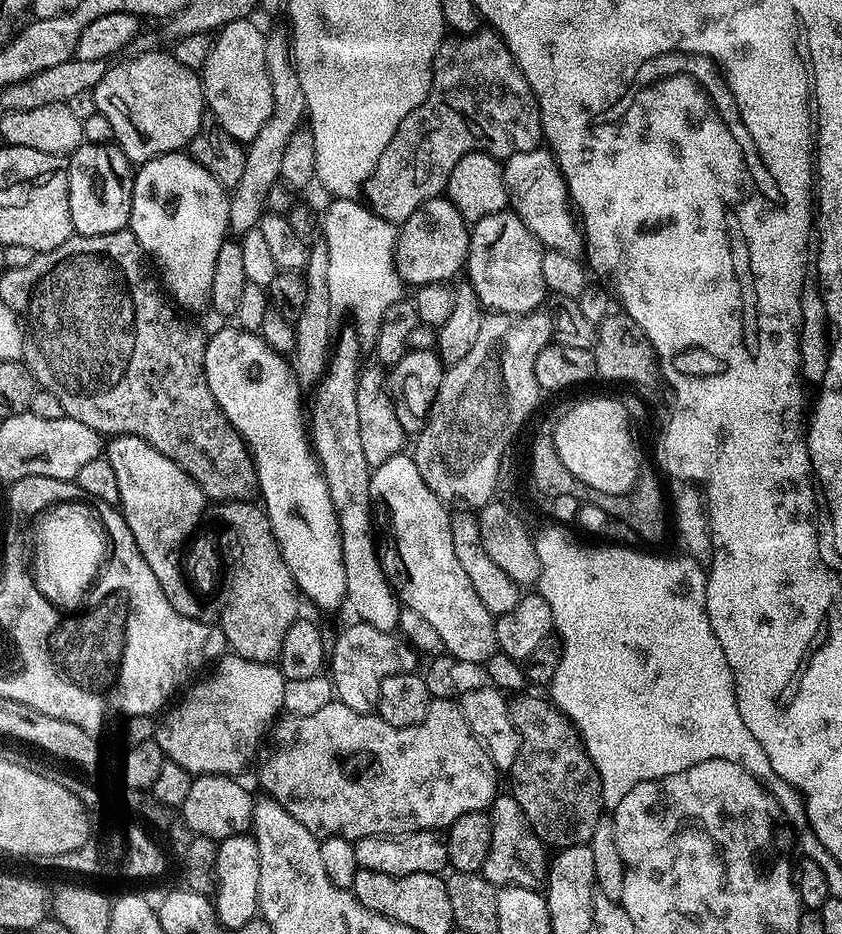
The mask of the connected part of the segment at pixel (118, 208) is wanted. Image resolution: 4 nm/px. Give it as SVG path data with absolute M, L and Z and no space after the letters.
M83 143L67 157L68 201L72 230L77 236L101 236L128 228L132 205L134 165L111 144Z

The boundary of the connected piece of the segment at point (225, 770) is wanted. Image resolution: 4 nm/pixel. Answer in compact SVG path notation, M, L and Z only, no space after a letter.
M224 654L217 660L220 661L217 662L216 669L205 680L196 680L179 697L180 705L165 718L164 729L161 732L159 729L158 732L158 740L160 736L160 748L165 752L163 755L182 766L188 773L235 777L240 774L236 772L242 771L251 762L256 747L259 744L261 747L266 733L281 715L284 706L285 678L275 663L250 662L235 654Z

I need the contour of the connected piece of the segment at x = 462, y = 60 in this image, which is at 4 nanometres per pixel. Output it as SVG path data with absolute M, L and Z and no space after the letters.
M477 30L471 36L452 34L441 40L439 46L436 47L436 53L432 59L432 85L428 91L428 97L410 114L406 114L406 118L402 118L390 146L386 146L382 158L378 160L378 166L372 171L372 177L364 181L362 185L362 193L364 192L365 196L363 199L366 201L367 207L371 208L373 214L399 226L403 224L406 218L410 218L410 214L414 210L418 210L418 206L422 206L427 200L437 199L447 189L450 170L454 170L454 166L467 152L484 152L487 156L493 156L494 159L503 162L514 154L522 154L541 147L543 140L544 131L540 125L540 107L536 105L536 95L530 90L530 86L504 41L491 30Z

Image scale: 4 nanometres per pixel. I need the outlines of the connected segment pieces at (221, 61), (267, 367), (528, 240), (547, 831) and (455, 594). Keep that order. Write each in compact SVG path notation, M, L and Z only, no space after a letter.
M249 18L246 20L239 20L238 22L230 22L225 28L219 29L215 33L212 41L212 49L206 58L204 67L202 69L202 83L204 86L204 103L207 111L216 115L216 120L220 123L220 128L225 132L227 139L232 142L247 142L254 138L254 134L258 134L258 130L262 130L262 126L266 122L266 118L270 118L272 113L272 91L270 90L270 78L266 70L266 32L263 32L258 25L255 24L255 19Z
M239 326L231 327L209 335L204 346L204 373L210 394L214 394L222 414L232 423L252 453L252 461L256 463L258 496L299 595L305 601L313 600L320 608L336 608L346 600L346 570L340 545L340 527L330 502L330 490L320 473L320 464L310 451L306 418L300 414L300 382L291 363L281 353L275 352L259 334L245 332Z
M505 210L502 212L495 212L490 214L486 218L475 221L470 228L470 246L468 247L468 262L466 265L466 280L467 283L472 285L474 294L480 300L481 308L487 310L492 314L503 314L506 316L525 316L527 312L535 312L541 307L540 304L546 297L546 289L544 286L544 279L542 278L542 258L544 257L545 249L536 241L530 234L530 230L527 226L521 222L520 217L516 215L515 211Z
M517 695L508 705L508 712L512 716L516 733L520 739L520 756L510 769L510 776L512 776L510 794L518 802L534 834L549 849L559 850L587 844L589 838L594 834L594 826L598 826L602 818L604 808L600 775L596 773L591 758L584 750L580 733L572 727L571 720L545 697L544 701L540 696L524 695Z
M401 454L394 458L386 458L386 462L375 465L368 478L368 489L373 501L384 503L388 511L388 520L392 523L392 540L396 543L396 552L400 555L400 564L408 575L408 580L398 584L398 596L403 607L414 614L420 614L438 632L444 643L444 652L455 656L461 665L476 664L483 666L496 653L496 621L490 610L482 606L482 598L474 594L474 586L470 586L470 578L466 578L466 570L454 555L454 538L452 537L453 517L448 516L445 501L426 486L422 474L418 474L418 466L411 455Z

